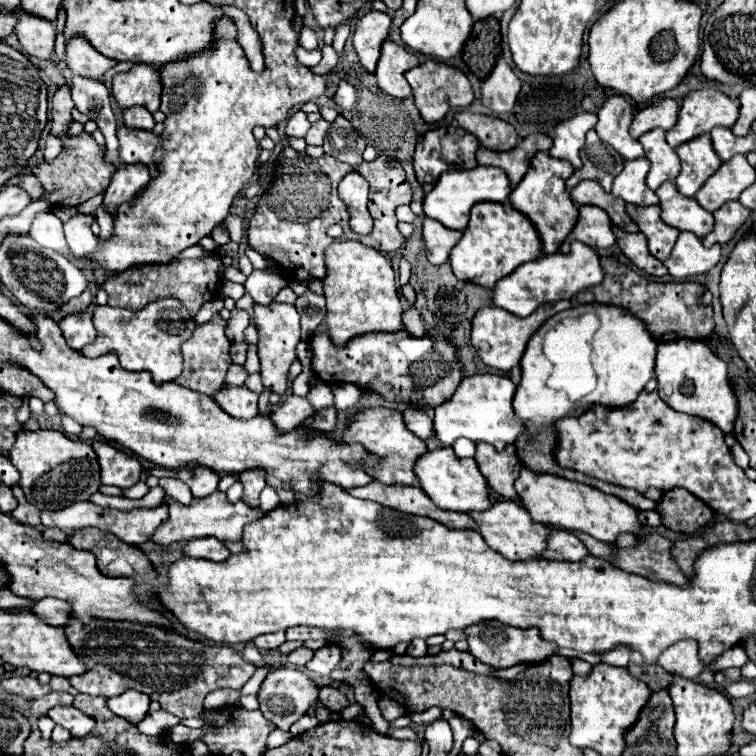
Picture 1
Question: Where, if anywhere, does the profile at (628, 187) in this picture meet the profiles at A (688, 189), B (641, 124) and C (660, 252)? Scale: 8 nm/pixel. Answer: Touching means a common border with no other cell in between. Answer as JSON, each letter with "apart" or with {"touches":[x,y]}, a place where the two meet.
{"A":"apart","B":"apart","C":{"touches":[634,204]}}

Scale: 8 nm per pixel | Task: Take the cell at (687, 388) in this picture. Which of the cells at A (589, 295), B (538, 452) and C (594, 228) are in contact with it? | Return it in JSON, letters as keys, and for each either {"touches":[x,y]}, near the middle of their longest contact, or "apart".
{"A":{"touches":[682,338]},"B":{"touches":[655,358]},"C":"apart"}

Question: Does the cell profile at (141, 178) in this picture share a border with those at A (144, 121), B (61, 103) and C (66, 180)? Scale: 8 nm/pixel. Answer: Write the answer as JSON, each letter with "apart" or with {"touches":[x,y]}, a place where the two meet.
{"A":"apart","B":"apart","C":{"touches":[109,180]}}

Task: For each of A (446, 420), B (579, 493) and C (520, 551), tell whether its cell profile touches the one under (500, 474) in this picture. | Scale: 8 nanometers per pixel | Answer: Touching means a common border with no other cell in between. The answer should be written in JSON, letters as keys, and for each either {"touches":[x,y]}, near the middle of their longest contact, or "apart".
{"A":{"touches":[495,447]},"B":{"touches":[514,483]},"C":{"touches":[510,499]}}

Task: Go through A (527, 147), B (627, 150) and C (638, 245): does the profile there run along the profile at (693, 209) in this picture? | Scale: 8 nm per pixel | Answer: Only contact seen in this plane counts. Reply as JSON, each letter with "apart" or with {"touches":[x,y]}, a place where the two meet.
{"A":"apart","B":"apart","C":"apart"}

